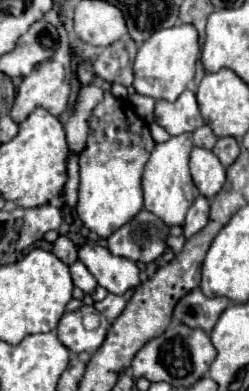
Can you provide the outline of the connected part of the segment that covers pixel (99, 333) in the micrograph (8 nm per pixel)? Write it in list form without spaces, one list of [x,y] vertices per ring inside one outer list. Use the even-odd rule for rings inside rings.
[[[83,306],[75,312],[65,312],[65,316],[61,316],[61,320],[59,320],[57,336],[71,352],[89,352],[89,354],[93,354],[105,340],[109,324],[107,324],[103,314],[99,314],[99,318],[101,318],[99,328],[87,330],[83,326],[83,316],[89,314],[89,312],[95,312],[95,308],[93,306]]]

